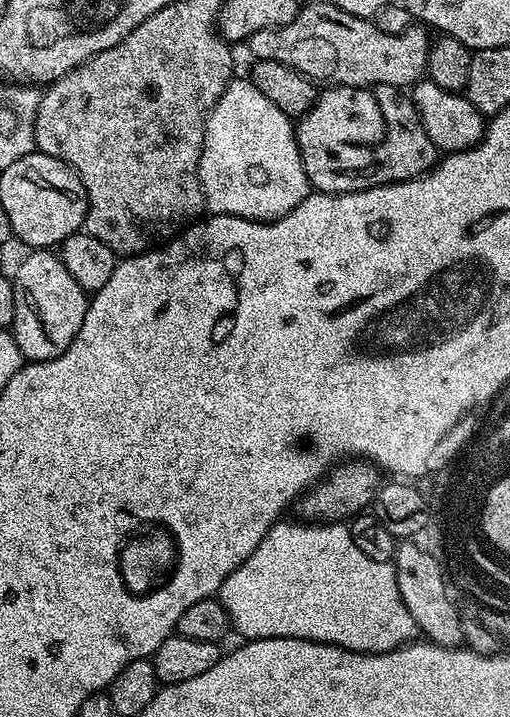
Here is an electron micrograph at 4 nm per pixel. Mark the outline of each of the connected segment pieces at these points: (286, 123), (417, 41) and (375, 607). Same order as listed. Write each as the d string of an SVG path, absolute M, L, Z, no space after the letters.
M232 79L208 116L204 152L200 155L200 184L204 188L204 203L209 213L247 220L277 220L290 214L298 202L310 195L293 121L282 114L282 110L278 110L270 98L262 95L251 79Z
M331 2L305 3L294 22L281 28L258 30L258 34L248 39L246 48L252 51L253 61L282 62L282 66L290 66L324 86L372 88L376 84L389 84L404 90L427 73L430 47L427 34L420 26L399 34L386 34L371 19L346 14L346 10Z
M278 522L269 530L266 538L262 538L262 542L258 542L254 554L250 554L250 558L246 558L246 562L242 562L242 566L238 566L238 570L231 572L226 578L226 582L222 582L218 593L220 605L226 610L231 627L235 631L237 628L244 635L243 639L245 641L265 640L277 636L278 638L298 638L299 640L313 640L323 644L333 644L346 649L347 652L389 652L395 648L401 648L402 645L409 643L417 635L416 622L410 616L410 610L406 608L406 602L402 600L402 594L398 592L398 578L396 577L395 567L389 562L374 562L370 558L366 558L366 554L362 554L362 550L358 550L358 546L354 546L354 538L347 523L284 523Z

